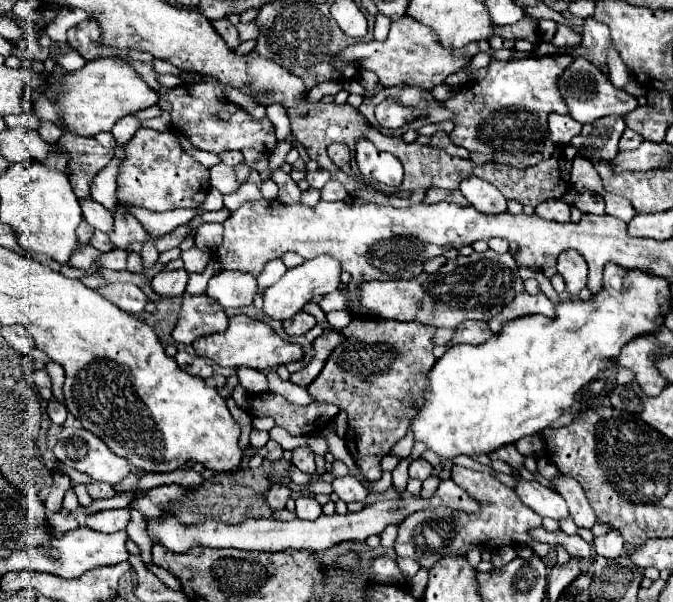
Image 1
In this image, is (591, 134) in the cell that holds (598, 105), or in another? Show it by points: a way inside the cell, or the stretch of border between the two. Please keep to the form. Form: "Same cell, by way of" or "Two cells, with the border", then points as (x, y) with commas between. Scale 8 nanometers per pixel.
Two cells, with the border (582, 125), (590, 124), (595, 122), (595, 120), (600, 120), (606, 117), (623, 117)

